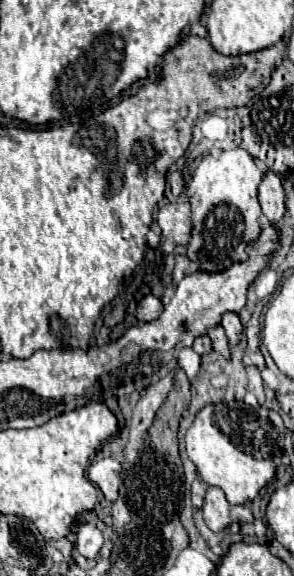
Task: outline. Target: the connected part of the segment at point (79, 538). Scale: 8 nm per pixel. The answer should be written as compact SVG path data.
M80 522L76 530L76 548L86 558L96 558L102 548L102 532L92 522Z

